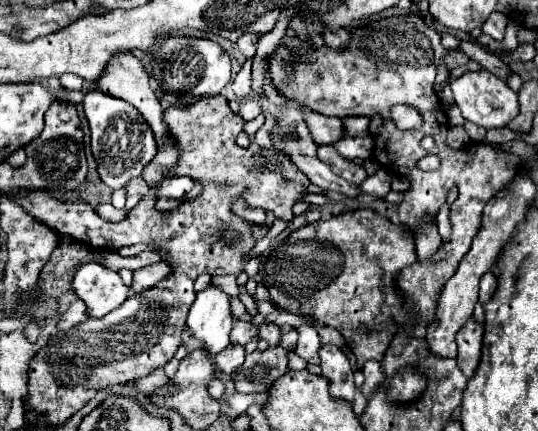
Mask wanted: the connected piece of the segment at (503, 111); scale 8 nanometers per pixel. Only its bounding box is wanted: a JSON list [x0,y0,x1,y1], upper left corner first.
[450,70,518,128]

